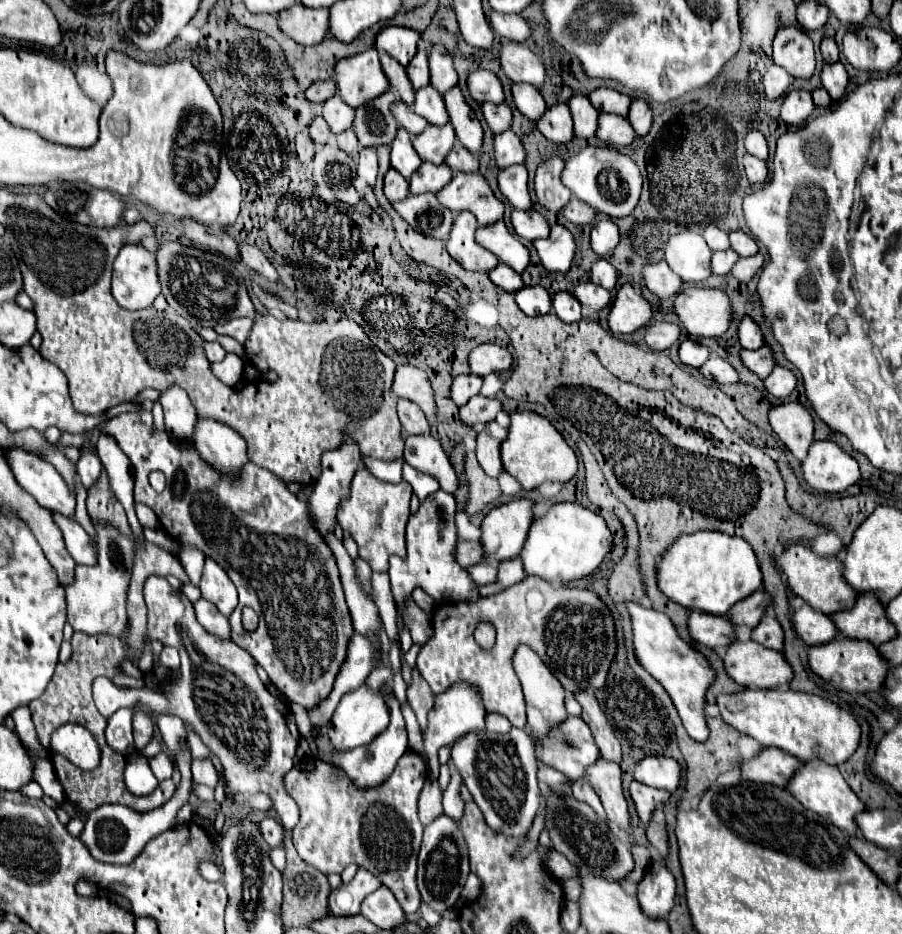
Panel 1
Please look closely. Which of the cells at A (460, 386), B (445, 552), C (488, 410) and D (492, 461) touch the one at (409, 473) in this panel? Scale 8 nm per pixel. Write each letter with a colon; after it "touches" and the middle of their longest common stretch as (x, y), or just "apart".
A: apart
B: touches (431, 494)
C: apart
D: apart

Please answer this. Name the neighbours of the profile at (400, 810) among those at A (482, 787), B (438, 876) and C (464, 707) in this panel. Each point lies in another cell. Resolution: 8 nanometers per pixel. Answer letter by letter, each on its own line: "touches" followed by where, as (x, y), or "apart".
A: apart
B: touches (416, 866)
C: touches (425, 764)

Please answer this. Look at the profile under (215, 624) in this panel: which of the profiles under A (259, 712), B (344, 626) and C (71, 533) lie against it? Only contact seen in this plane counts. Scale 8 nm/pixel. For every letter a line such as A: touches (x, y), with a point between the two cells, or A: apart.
A: touches (205, 628)
B: touches (229, 627)
C: apart

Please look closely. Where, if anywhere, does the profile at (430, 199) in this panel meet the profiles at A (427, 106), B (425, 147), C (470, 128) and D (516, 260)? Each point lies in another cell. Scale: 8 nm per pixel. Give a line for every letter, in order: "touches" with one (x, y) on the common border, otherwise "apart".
A: apart
B: apart
C: apart
D: apart

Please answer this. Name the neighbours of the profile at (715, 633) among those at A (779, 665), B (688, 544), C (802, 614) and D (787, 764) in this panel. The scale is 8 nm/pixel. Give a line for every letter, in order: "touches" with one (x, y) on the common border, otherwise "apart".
A: touches (727, 648)
B: touches (708, 613)
C: apart
D: apart

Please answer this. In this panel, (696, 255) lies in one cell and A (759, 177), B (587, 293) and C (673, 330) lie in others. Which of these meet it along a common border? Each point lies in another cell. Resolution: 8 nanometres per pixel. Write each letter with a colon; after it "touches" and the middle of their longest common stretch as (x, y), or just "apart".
A: apart
B: apart
C: apart

